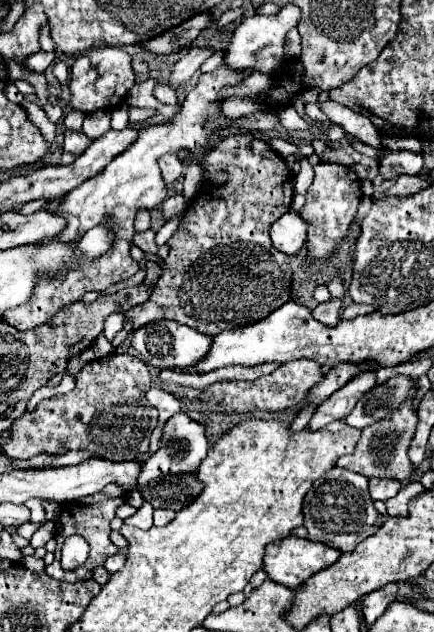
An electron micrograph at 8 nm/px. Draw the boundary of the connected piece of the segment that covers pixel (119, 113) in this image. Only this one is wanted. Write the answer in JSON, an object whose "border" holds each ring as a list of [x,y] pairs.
{"border":[[[123,103],[119,109],[111,111],[111,129],[125,129],[129,125],[129,105]]]}

